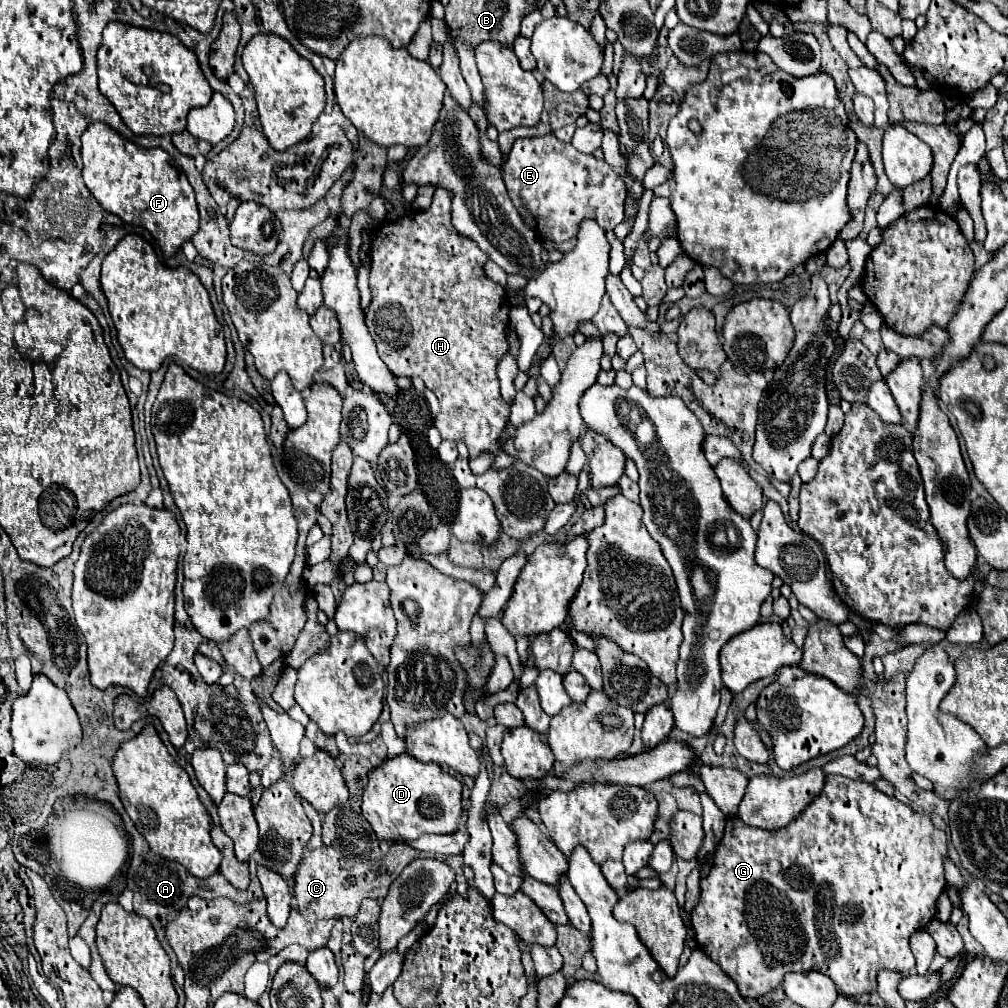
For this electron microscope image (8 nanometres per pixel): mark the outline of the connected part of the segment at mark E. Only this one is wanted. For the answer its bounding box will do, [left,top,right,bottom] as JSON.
[503,133,625,243]

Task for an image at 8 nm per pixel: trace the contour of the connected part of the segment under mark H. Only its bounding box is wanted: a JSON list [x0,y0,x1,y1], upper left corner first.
[365,187,515,471]

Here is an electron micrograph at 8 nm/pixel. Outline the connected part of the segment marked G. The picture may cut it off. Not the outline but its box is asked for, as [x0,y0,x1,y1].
[691,775,947,997]

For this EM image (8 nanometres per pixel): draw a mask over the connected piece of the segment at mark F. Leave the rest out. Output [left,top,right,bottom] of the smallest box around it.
[81,123,199,259]

